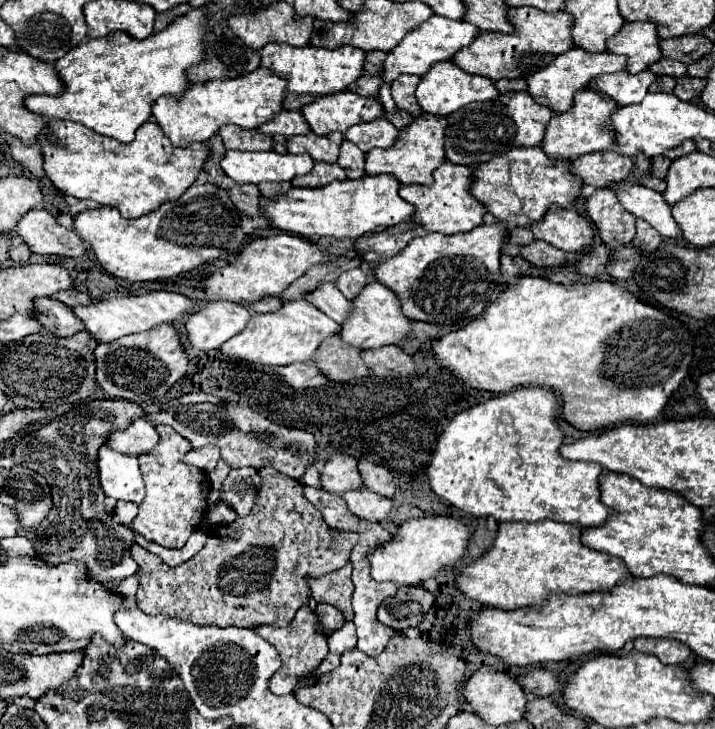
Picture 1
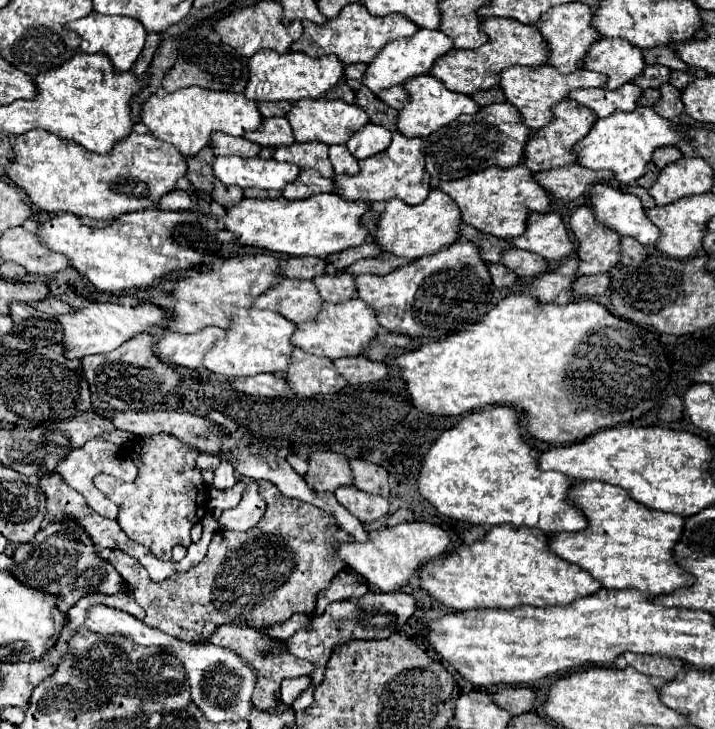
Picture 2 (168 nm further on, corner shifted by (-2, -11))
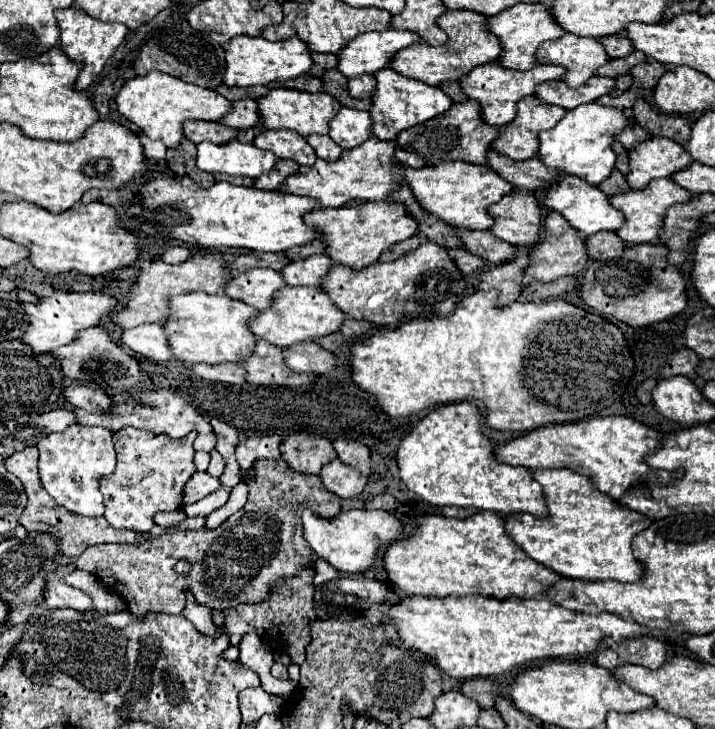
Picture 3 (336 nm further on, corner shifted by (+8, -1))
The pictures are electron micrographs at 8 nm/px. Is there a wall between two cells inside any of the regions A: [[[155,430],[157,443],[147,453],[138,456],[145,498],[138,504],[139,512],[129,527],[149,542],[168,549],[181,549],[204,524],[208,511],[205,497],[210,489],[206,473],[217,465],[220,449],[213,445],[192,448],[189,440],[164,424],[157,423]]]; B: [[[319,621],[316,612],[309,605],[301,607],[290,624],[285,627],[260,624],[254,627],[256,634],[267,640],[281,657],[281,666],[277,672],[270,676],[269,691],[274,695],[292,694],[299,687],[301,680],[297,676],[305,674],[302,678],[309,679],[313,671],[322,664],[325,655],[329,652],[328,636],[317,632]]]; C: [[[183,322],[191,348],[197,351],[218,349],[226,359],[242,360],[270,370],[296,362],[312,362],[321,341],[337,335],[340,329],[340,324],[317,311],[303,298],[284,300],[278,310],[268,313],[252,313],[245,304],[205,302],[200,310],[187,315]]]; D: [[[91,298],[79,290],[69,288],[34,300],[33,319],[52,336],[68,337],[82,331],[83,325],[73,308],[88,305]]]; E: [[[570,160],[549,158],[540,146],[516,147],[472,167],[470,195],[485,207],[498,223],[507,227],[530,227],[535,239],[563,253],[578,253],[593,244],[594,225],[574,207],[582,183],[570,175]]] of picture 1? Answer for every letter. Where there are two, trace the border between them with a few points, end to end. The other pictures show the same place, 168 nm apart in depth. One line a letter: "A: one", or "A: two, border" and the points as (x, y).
A: two, border (192, 448), (183, 457), (183, 460), (188, 464), (198, 466), (205, 473)
B: one
C: two, border (252, 313), (244, 326), (230, 336), (218, 349)
D: two, border (47, 297), (57, 299), (72, 309)
E: two, border (573, 207), (561, 207), (552, 204), (530, 227)

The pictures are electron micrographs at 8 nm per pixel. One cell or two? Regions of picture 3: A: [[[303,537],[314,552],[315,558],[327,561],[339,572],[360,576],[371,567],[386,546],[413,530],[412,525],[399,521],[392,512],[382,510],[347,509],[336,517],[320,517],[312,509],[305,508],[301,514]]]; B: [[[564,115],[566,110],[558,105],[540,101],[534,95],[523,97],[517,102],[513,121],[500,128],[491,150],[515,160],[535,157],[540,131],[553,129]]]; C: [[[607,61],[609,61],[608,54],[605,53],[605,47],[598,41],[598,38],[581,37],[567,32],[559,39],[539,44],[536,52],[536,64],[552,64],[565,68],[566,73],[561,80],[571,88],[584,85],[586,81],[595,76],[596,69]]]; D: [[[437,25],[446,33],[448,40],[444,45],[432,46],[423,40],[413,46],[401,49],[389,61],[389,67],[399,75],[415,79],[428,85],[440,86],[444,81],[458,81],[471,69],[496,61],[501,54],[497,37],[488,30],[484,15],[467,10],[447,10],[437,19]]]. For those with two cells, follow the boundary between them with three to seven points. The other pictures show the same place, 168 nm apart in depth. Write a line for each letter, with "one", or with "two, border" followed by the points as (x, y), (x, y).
A: one
B: one
C: one
D: one

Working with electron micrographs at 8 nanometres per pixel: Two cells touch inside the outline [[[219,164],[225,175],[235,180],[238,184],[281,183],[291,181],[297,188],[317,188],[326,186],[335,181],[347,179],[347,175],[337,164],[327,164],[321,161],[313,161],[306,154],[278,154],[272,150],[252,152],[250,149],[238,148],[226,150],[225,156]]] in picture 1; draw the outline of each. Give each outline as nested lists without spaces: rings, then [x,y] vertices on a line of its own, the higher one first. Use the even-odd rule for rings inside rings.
[[[226,150],[219,164],[225,175],[238,184],[289,182],[311,172],[313,158],[306,154],[278,154],[272,150],[252,152]]]
[[[313,161],[311,172],[293,178],[291,184],[297,188],[317,188],[331,184],[331,182],[343,181],[345,179],[347,179],[347,175],[345,175],[343,169],[337,164]]]

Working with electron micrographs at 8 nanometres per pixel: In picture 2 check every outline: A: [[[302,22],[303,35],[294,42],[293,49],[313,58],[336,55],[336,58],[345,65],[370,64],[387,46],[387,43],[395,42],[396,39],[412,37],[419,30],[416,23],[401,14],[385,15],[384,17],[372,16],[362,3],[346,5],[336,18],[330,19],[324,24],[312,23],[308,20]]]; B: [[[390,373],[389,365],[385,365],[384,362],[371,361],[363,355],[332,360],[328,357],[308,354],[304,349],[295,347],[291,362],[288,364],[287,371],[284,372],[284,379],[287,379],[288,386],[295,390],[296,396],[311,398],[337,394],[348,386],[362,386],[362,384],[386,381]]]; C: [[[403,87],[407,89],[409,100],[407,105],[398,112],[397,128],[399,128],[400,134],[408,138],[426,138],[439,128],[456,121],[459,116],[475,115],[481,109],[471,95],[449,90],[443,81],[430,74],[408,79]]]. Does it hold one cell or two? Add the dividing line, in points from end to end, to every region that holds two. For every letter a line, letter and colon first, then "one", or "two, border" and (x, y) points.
A: one
B: two, border (333, 360), (332, 363), (335, 369), (350, 385)
C: one

